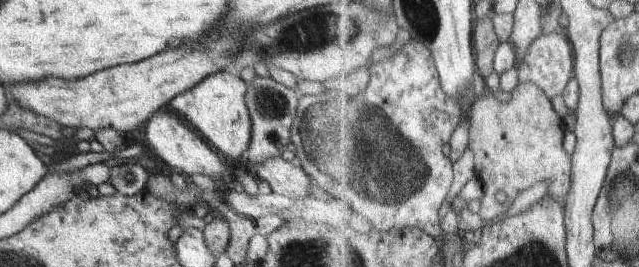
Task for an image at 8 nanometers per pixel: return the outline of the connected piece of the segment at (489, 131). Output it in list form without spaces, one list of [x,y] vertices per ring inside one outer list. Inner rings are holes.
[[[521,82],[515,89],[510,102],[502,102],[494,93],[487,91],[478,98],[471,111],[471,147],[476,150],[479,179],[485,188],[482,198],[482,210],[480,214],[488,223],[494,223],[505,217],[522,192],[540,185],[544,182],[552,182],[550,197],[554,196],[559,202],[567,205],[569,195],[573,188],[574,158],[566,144],[568,143],[568,125],[564,123],[564,113],[558,113],[554,107],[554,101],[534,82]]]

